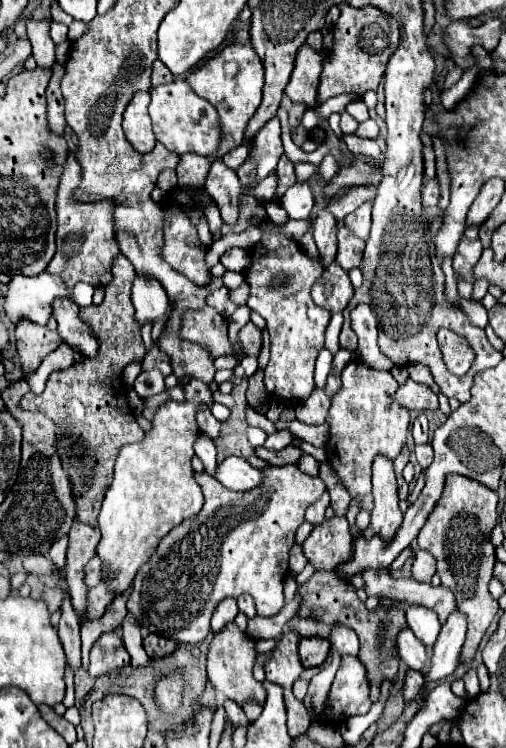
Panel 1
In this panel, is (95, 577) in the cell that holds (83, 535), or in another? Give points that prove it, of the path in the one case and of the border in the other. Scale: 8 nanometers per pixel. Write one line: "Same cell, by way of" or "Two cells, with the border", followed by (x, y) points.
Two cells, with the border (88, 588), (84, 582), (84, 568), (85, 565), (93, 557), (96, 556)

